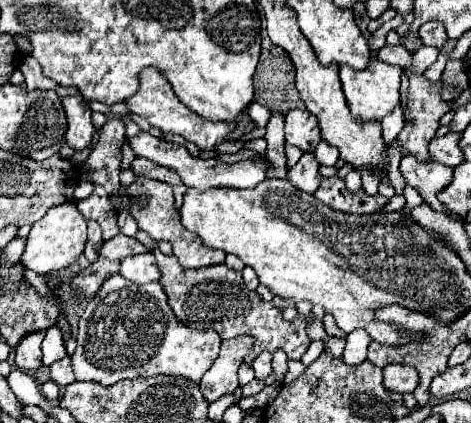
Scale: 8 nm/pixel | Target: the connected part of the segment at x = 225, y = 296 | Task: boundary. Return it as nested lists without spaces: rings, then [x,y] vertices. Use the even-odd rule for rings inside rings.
[[[157,248],[153,250],[159,270],[161,270],[161,284],[165,294],[169,296],[169,306],[173,308],[177,320],[193,330],[215,330],[223,340],[235,338],[235,336],[253,336],[255,344],[251,352],[245,356],[245,364],[251,364],[263,350],[275,352],[285,350],[289,360],[299,360],[301,354],[311,344],[306,332],[306,318],[297,316],[297,320],[287,322],[283,320],[279,308],[275,308],[271,302],[263,302],[257,292],[251,292],[241,272],[235,272],[227,268],[225,264],[219,264],[217,268],[199,268],[199,270],[187,270],[183,268],[175,256],[165,256]]]

